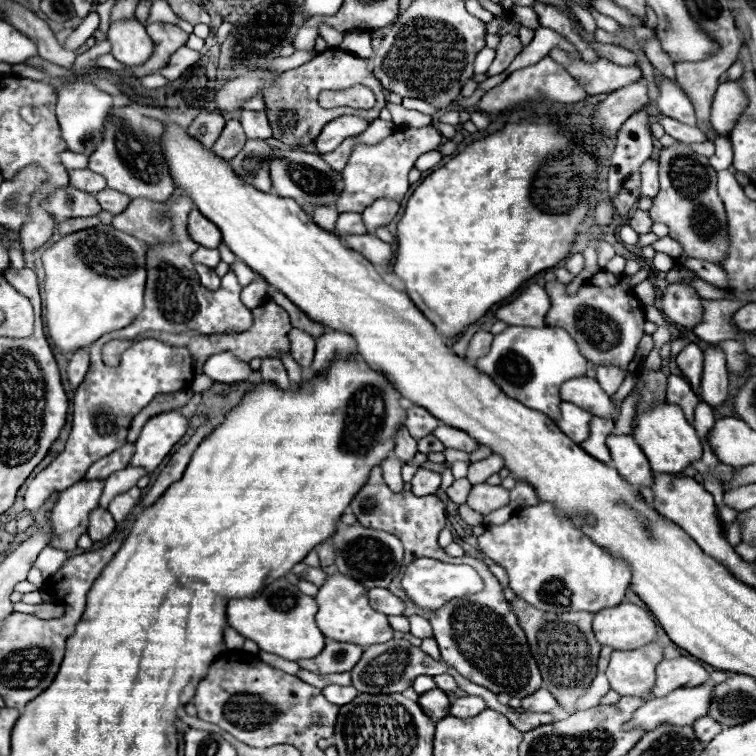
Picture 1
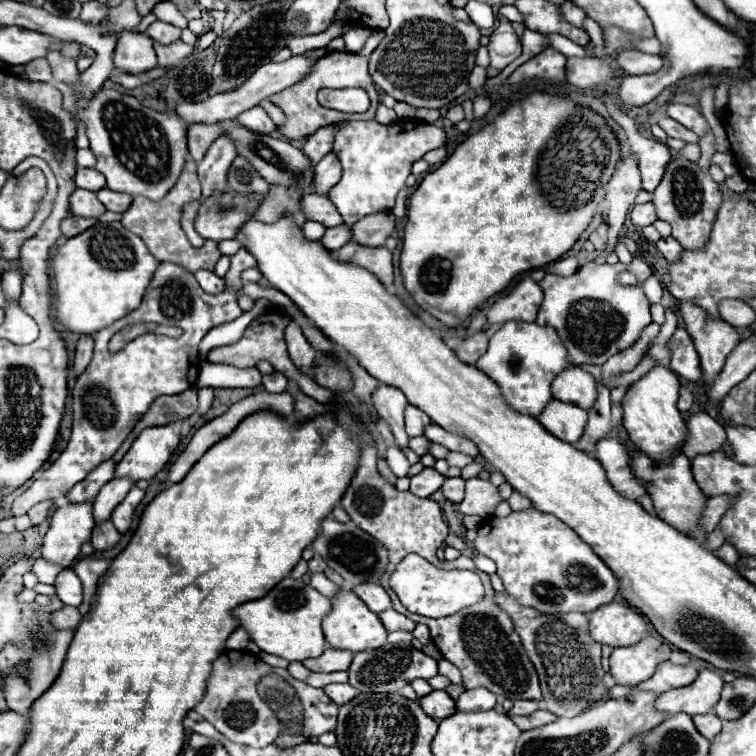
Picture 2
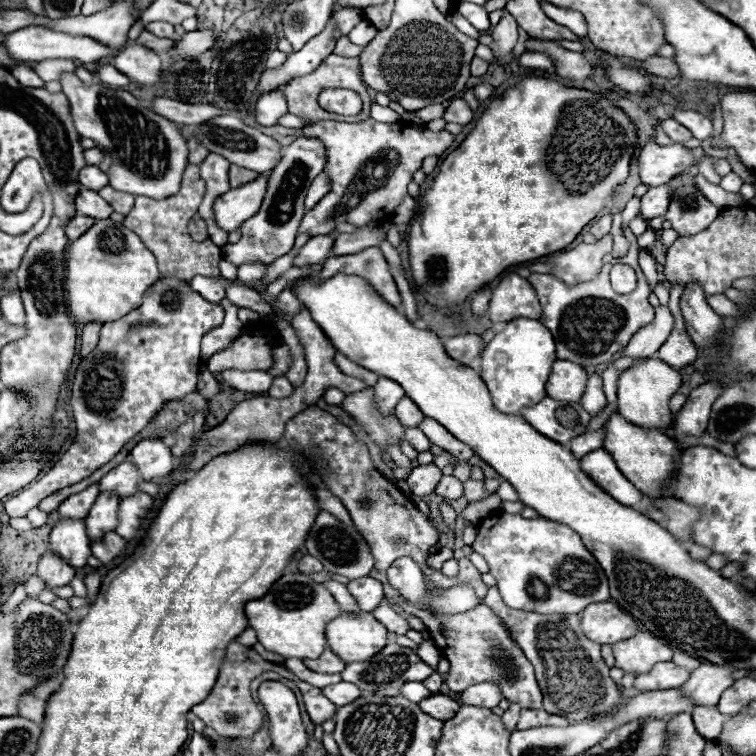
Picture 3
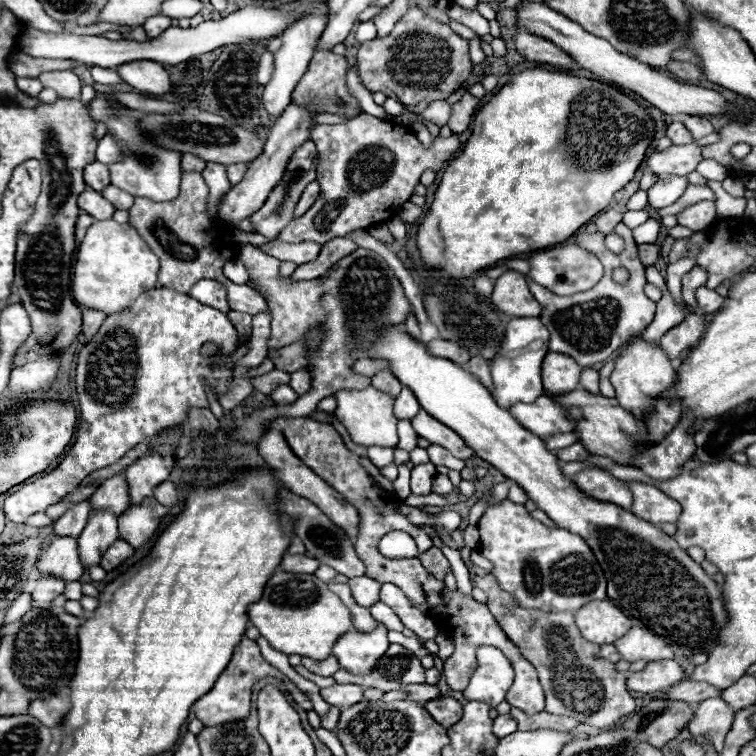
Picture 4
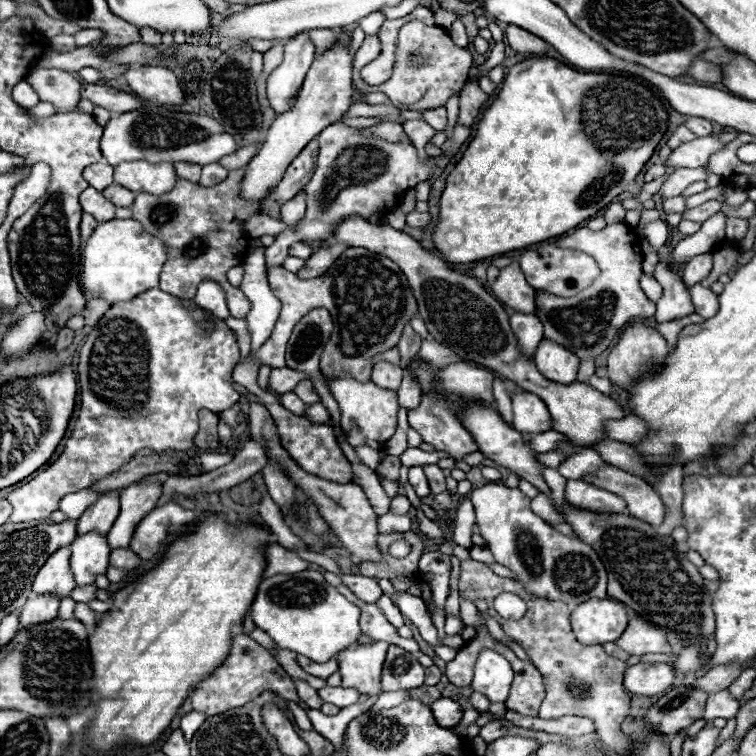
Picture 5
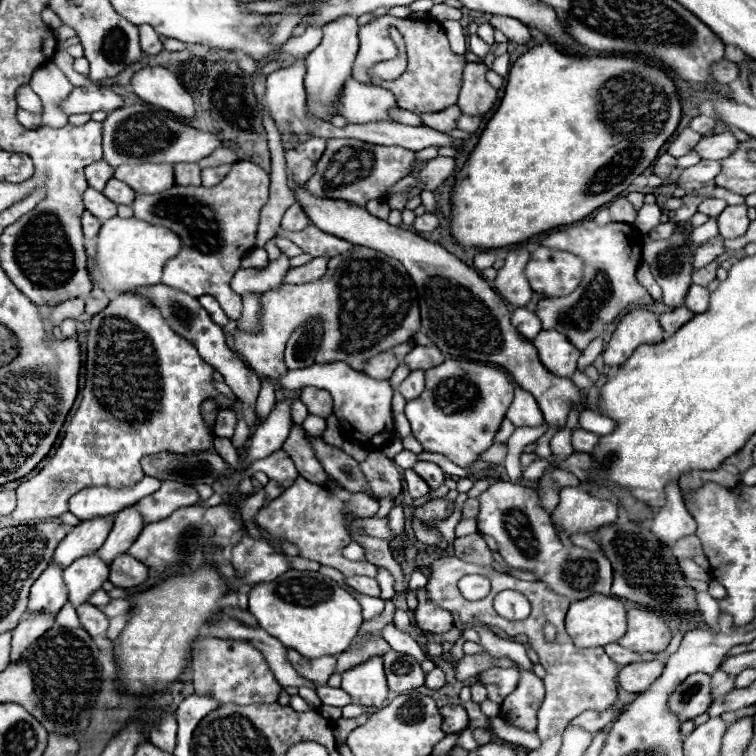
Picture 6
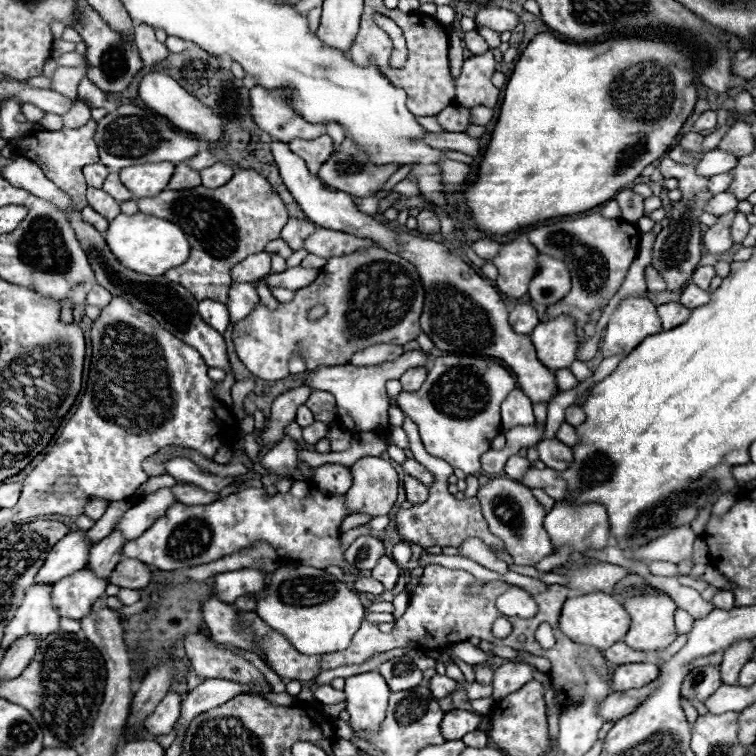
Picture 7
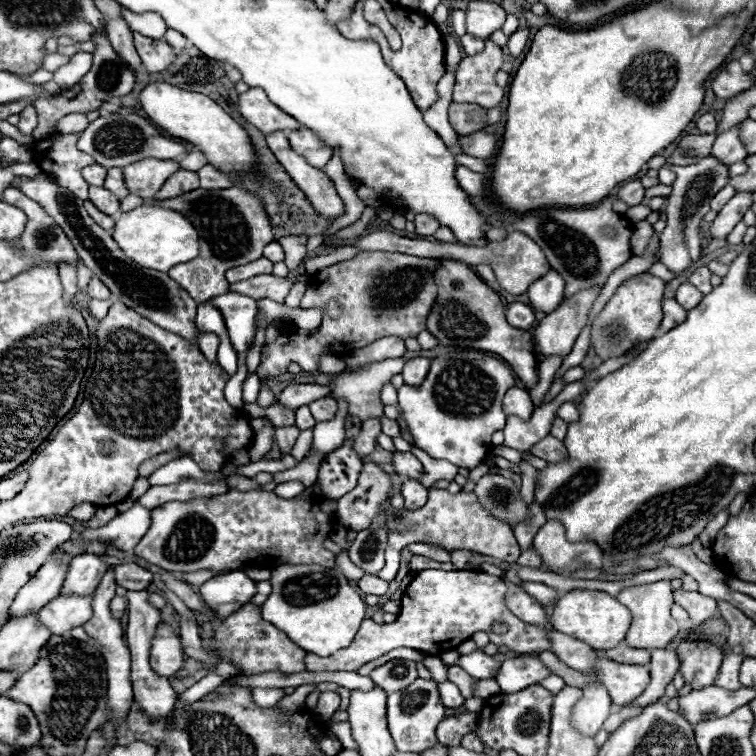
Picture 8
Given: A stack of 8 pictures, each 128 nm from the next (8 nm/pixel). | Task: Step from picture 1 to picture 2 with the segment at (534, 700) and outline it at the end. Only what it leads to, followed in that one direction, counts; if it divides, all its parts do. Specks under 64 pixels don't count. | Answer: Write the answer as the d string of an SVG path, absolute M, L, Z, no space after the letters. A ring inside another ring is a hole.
M516 700L514 706L510 708L510 712L516 714L516 716L522 716L522 714L530 714L530 712L534 712L538 708L540 708L540 702L534 702L534 700Z

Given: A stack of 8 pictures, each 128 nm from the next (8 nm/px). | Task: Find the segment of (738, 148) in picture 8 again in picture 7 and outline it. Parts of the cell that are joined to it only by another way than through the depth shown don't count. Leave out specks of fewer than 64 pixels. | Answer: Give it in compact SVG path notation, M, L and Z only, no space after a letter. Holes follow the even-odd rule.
M714 148L710 152L706 152L700 160L700 164L696 166L698 174L702 176L716 176L716 174L722 174L722 172L728 172L736 166L736 156L720 150L720 148Z

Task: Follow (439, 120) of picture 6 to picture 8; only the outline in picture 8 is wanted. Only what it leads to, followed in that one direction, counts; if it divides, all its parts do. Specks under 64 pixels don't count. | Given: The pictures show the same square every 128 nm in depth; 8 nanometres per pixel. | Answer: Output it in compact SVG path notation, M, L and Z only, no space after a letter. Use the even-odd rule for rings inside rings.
M452 102L448 108L448 118L450 118L452 128L460 136L472 134L472 132L488 126L486 110L478 104L456 104L456 102Z

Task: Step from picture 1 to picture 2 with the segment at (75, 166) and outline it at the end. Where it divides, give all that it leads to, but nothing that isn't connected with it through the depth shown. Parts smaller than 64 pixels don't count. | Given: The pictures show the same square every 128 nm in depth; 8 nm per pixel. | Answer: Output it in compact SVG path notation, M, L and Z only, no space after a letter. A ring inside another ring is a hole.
M90 148L76 152L76 166L78 168L94 168L94 164L96 164L96 156L92 156Z

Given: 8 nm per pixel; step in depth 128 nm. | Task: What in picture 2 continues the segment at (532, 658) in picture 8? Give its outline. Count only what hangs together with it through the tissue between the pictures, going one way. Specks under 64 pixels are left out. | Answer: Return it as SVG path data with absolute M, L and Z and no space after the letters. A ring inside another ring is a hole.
M472 688L460 694L456 700L456 708L464 712L472 710L492 710L496 706L496 694L488 692L486 688Z

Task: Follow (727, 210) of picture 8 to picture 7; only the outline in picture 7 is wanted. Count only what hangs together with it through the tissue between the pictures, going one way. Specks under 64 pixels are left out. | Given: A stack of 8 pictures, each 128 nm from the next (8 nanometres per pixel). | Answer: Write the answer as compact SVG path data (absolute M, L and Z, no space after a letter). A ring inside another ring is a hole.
M732 210L724 216L720 216L716 220L714 226L710 226L706 232L704 232L704 248L710 252L710 254L720 254L720 252L726 252L728 248L732 248L732 238L730 238L730 226L732 226L732 220L736 216L738 210Z

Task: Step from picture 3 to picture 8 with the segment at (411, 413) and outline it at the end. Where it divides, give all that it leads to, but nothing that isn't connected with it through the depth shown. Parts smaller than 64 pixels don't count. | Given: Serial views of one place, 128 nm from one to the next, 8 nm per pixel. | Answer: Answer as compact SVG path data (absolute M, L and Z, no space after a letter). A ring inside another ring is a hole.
M412 358L408 360L408 364L404 366L404 382L410 386L420 386L424 382L424 376L428 374L430 368L430 358Z

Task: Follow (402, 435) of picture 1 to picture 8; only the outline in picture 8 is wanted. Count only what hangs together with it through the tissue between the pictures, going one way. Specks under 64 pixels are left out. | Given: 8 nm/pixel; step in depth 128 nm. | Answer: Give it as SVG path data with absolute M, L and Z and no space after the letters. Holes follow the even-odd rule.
M384 336L360 350L354 350L348 358L346 364L352 368L360 368L362 364L368 362L380 362L380 360L388 360L388 358L402 358L406 352L404 340L400 340L398 336Z

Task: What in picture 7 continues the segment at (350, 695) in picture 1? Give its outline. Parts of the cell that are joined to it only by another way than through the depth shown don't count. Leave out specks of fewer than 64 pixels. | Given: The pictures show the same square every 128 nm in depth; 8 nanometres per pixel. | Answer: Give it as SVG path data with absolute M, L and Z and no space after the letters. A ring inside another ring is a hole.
M320 686L320 688L316 688L316 690L314 690L314 698L316 698L318 702L322 702L322 704L340 704L340 702L346 700L344 692L334 690L332 686Z

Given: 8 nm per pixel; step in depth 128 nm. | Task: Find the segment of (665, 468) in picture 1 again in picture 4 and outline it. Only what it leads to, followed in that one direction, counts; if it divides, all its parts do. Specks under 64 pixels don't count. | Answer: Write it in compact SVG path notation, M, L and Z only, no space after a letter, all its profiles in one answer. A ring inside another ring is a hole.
M640 336L632 338L626 348L618 354L614 360L614 372L610 374L610 382L616 388L616 398L620 400L620 406L628 412L640 410L640 412L652 412L656 396L662 394L662 390L668 390L674 384L676 370L672 368L670 358L664 354L664 350L658 344L648 344L646 340L640 340Z

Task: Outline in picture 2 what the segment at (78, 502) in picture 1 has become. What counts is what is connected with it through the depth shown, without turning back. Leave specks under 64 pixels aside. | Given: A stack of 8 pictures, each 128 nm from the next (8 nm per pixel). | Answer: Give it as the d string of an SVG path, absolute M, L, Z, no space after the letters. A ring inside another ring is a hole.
M66 504L58 508L50 520L50 528L44 536L42 558L50 564L70 568L81 552L82 544L90 542L94 528L92 504Z

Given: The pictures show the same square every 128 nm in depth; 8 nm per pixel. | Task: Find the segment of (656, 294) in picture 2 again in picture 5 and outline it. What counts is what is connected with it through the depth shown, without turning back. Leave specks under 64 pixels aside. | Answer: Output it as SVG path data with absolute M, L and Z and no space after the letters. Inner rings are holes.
M654 220L654 222L648 222L644 224L644 228L640 230L644 234L644 238L658 250L664 246L666 238L668 238L668 226L664 220Z

